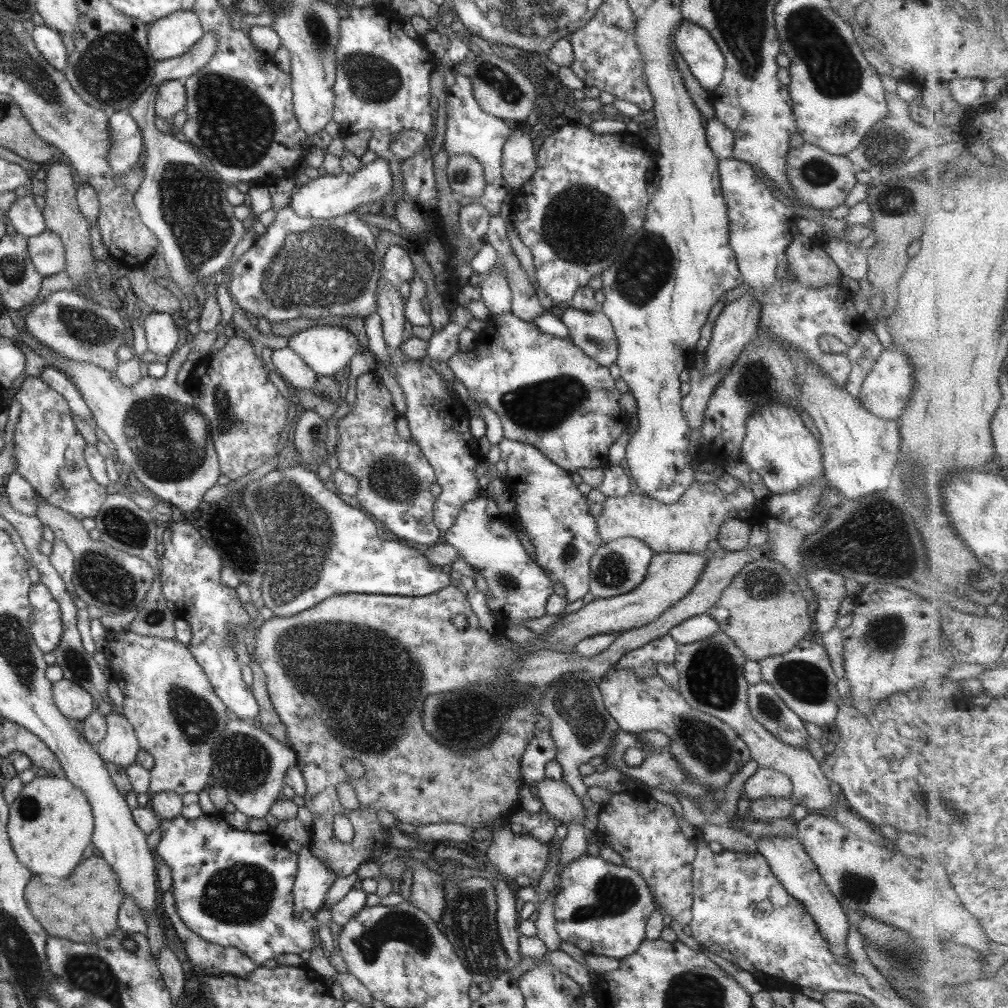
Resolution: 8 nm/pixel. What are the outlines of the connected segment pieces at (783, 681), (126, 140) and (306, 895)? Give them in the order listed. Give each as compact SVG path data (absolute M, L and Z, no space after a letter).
M803 638L789 652L779 656L769 656L757 662L762 680L771 685L775 694L804 723L815 726L831 724L838 711L835 701L839 698L828 656L824 648L815 644L811 638Z
M126 111L110 113L108 118L107 129L111 140L105 161L115 175L123 175L129 173L129 169L139 160L143 140L139 128Z
M301 845L297 855L297 873L292 888L294 915L307 911L315 919L317 910L324 904L327 889L336 877L306 845Z

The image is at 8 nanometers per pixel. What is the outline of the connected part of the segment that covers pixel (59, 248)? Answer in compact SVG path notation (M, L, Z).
M45 230L37 236L27 237L25 242L27 242L27 256L42 277L64 270L63 246L54 232Z

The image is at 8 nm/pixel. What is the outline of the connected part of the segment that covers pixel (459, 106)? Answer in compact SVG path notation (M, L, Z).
M459 72L453 73L455 83L445 92L445 113L446 113L446 130L443 140L443 149L447 157L455 154L467 154L479 160L479 165L483 168L483 179L485 179L485 188L477 198L481 206L484 206L490 216L497 214L499 204L508 194L509 189L501 177L501 154L502 147L509 137L512 128L500 119L493 118L489 114L479 109L479 102L475 102L472 95L471 81L467 76Z

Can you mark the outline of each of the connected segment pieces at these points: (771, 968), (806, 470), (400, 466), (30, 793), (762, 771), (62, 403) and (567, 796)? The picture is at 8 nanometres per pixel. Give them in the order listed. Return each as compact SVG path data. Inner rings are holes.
M697 839L691 872L692 905L688 926L691 938L696 940L703 952L712 957L720 956L736 967L750 972L765 990L793 984L801 988L813 988L821 994L829 991L857 992L857 978L849 972L846 965L839 966L811 915L807 914L796 898L785 892L759 853L745 854L725 850L713 853L705 840Z
M772 402L748 416L739 458L761 477L772 494L799 490L824 476L820 442L805 428L800 414L786 404Z
M367 371L356 377L356 400L351 413L337 420L336 436L338 445L332 455L333 467L351 476L358 482L356 495L357 504L372 518L378 526L389 529L395 536L403 540L427 544L428 547L437 543L440 530L432 523L433 503L436 497L431 495L429 486L433 484L434 472L427 459L421 454L420 448L405 441L397 435L395 419L399 414L395 411L391 394L381 386L380 378L374 371Z
M35 776L9 804L6 831L10 844L17 859L23 860L33 874L67 878L91 842L92 828L92 814L85 795L64 776Z
M757 767L742 786L742 793L739 798L741 804L757 800L761 797L791 798L792 782L783 773L773 771L770 768Z
M23 376L14 398L20 404L20 415L12 438L13 454L17 460L16 473L22 476L47 504L59 507L77 520L93 518L108 494L106 487L97 484L90 475L83 458L86 443L75 430L70 417L70 408L63 396L51 390L39 377Z
M543 777L533 787L535 796L542 804L544 812L563 825L581 823L583 807L571 787L563 780L553 780Z

